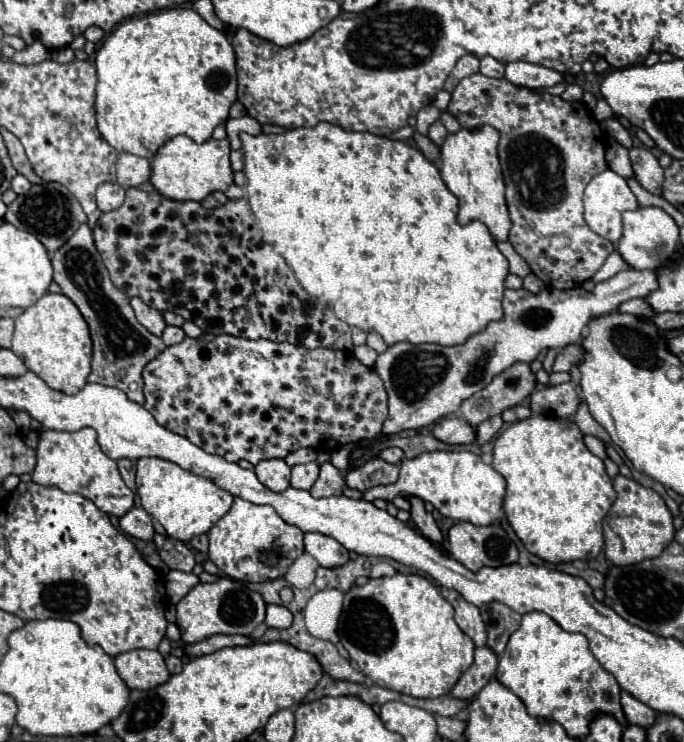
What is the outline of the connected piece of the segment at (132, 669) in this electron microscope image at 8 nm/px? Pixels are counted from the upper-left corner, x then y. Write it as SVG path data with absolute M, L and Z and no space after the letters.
M130 650L114 658L116 670L128 688L152 690L170 678L158 650Z

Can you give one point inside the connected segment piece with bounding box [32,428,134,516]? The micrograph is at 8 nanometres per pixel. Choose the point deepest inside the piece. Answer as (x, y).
(72, 461)

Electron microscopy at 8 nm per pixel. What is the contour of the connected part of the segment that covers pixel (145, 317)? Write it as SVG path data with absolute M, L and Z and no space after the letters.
M130 298L130 306L134 308L138 322L140 322L146 330L150 330L150 332L156 334L156 336L162 336L162 330L164 330L164 326L166 326L162 312L150 308L150 306L144 304L140 298Z

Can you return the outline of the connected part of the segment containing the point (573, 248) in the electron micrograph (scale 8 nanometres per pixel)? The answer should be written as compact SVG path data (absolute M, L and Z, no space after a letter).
M472 74L458 82L452 92L452 100L448 104L448 112L452 112L462 128L474 130L482 124L490 124L500 132L500 164L506 182L506 204L512 220L512 228L508 234L514 250L528 262L530 270L548 286L556 290L576 288L582 282L590 280L594 272L604 264L604 260L614 252L610 240L592 232L582 214L582 194L586 184L608 168L604 160L604 132L600 124L588 114L582 102L566 102L560 96L552 96L548 92L536 94L528 88L512 86L506 78L496 80L484 74Z

